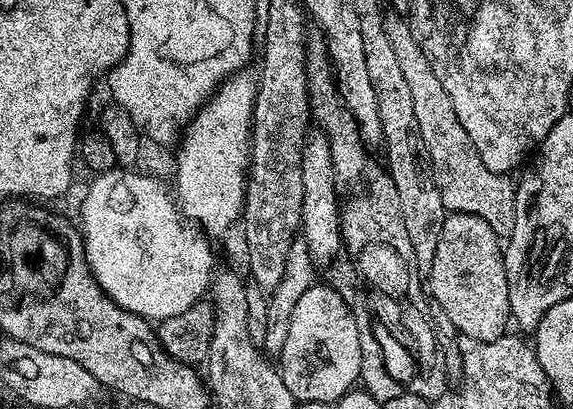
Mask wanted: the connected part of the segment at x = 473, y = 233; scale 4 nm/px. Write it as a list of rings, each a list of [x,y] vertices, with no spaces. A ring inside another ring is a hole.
[[[448,213],[442,224],[427,290],[434,303],[443,308],[450,322],[460,331],[459,334],[475,341],[495,341],[506,335],[507,324],[511,322],[503,249],[500,236],[480,215]]]

